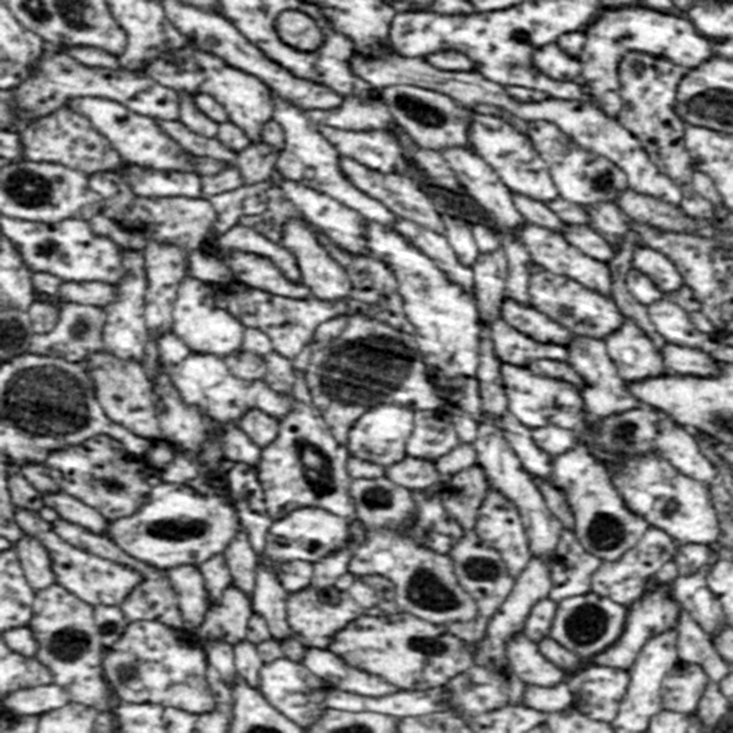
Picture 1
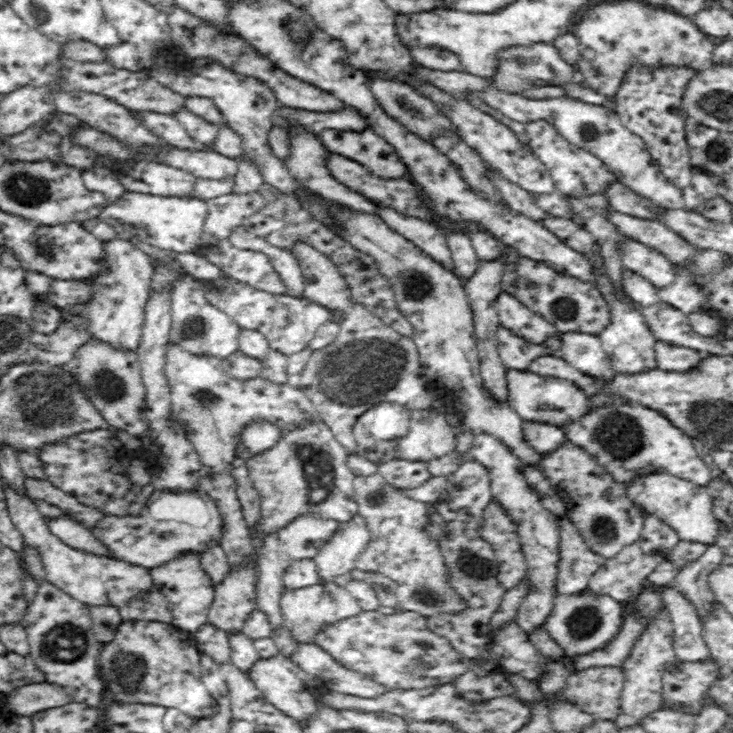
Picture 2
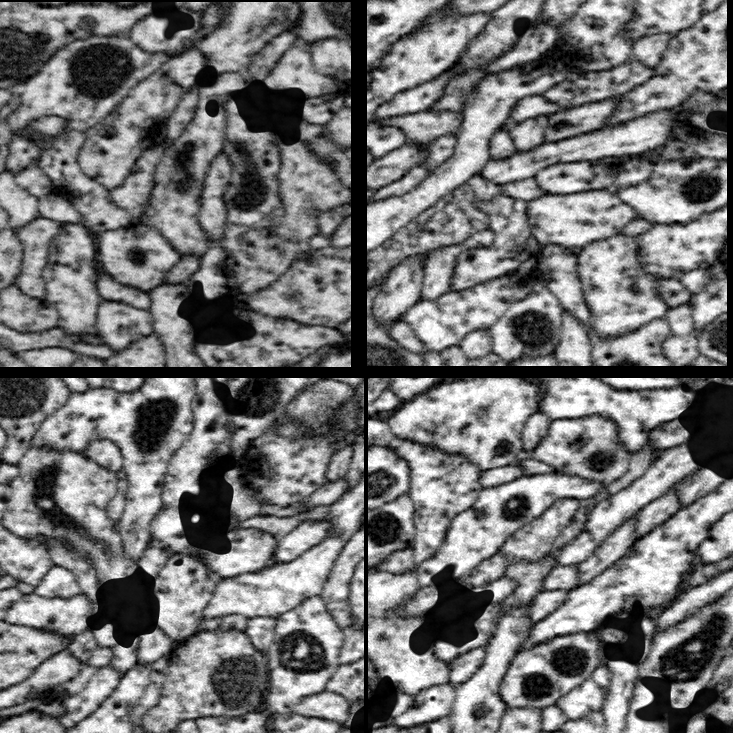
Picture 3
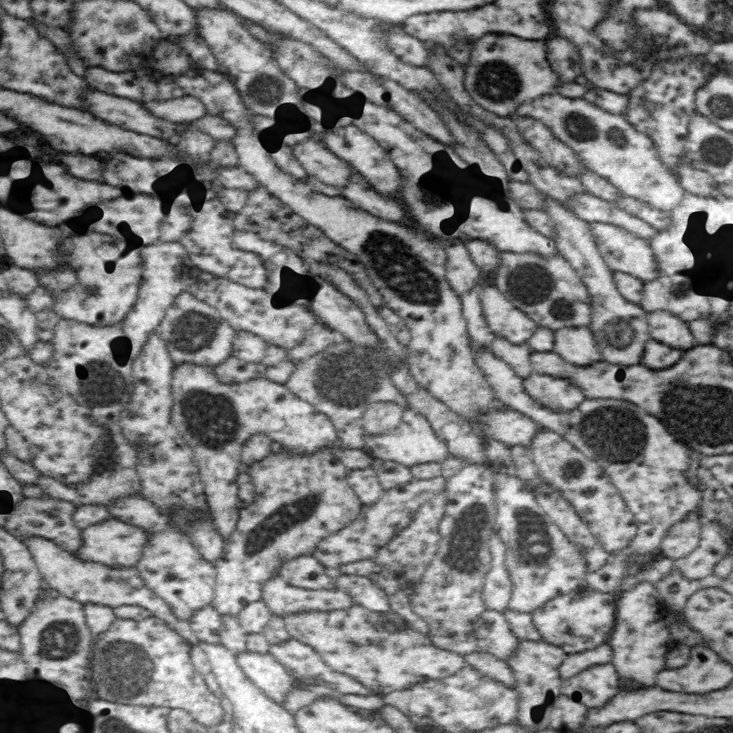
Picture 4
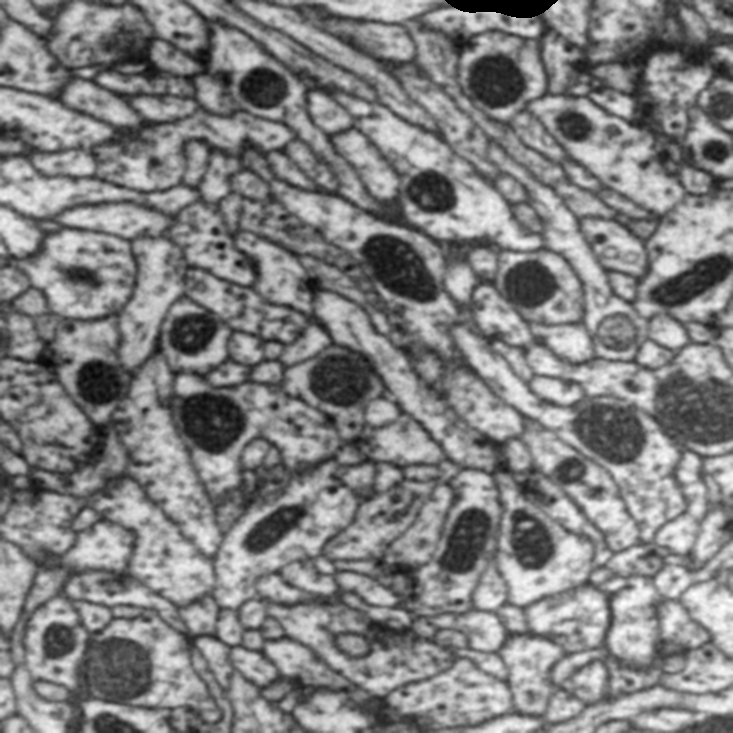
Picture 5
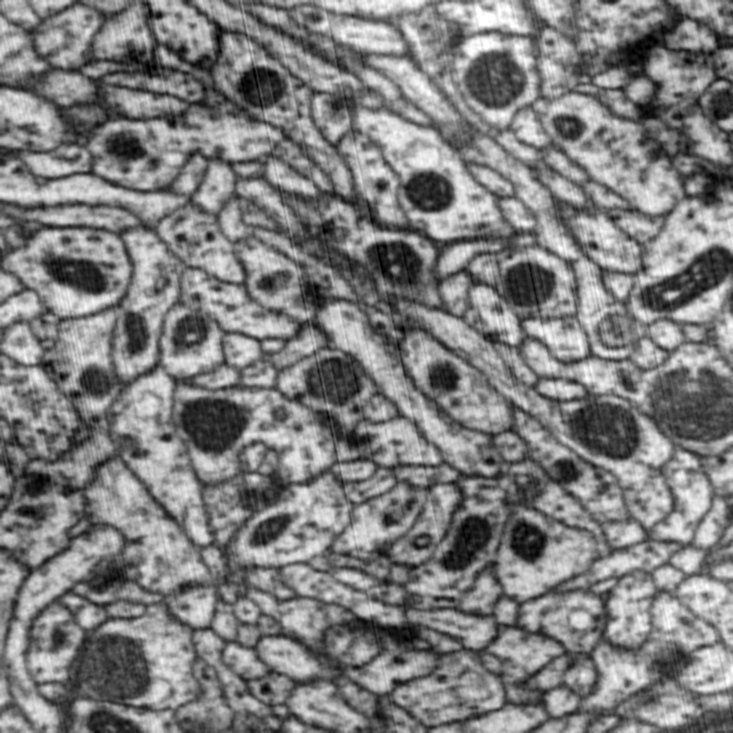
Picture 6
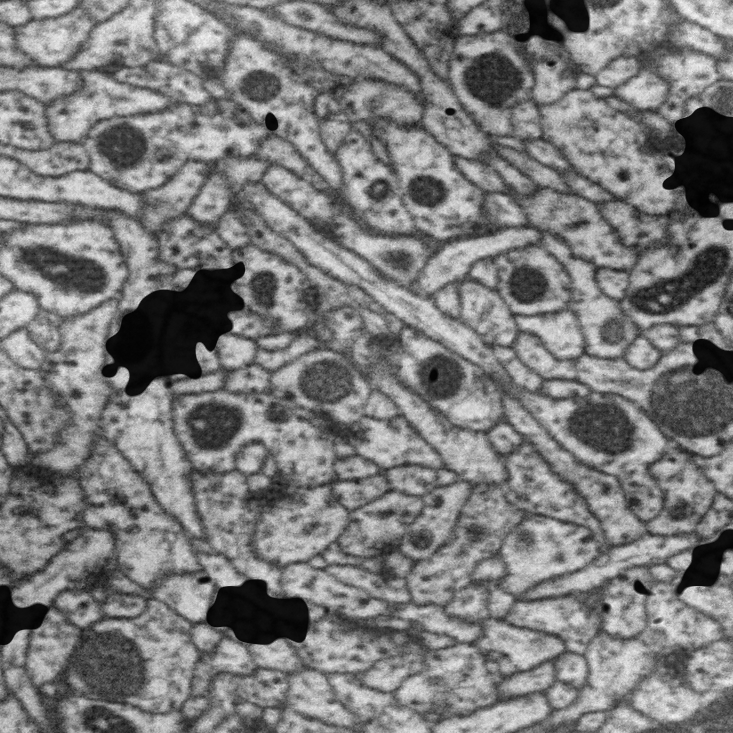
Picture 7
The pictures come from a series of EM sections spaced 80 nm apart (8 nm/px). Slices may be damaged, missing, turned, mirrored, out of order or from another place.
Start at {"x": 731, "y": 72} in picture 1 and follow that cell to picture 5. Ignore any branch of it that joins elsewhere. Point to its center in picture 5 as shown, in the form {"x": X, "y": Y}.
{"x": 730, "y": 104}

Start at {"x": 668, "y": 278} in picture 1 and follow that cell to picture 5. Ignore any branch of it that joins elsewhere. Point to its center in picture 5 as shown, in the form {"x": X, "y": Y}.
{"x": 620, "y": 250}

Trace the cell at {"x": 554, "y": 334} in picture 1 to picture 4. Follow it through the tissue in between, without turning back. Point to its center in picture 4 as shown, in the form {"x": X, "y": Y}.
{"x": 504, "y": 320}

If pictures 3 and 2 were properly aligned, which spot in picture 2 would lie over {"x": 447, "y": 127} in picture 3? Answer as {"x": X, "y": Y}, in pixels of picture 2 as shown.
{"x": 279, "y": 128}

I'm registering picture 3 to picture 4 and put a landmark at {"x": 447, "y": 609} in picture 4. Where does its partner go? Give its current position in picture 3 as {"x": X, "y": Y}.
{"x": 269, "y": 244}

